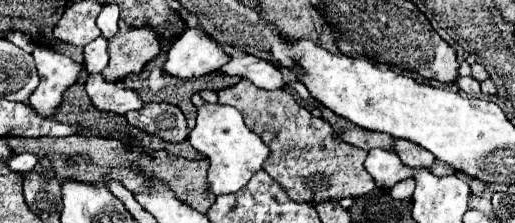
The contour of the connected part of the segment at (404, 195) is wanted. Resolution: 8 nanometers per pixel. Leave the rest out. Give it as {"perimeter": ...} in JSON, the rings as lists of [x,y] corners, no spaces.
{"perimeter":[[[406,179],[398,182],[389,189],[389,195],[398,200],[408,199],[412,196],[416,183],[414,179]]]}

